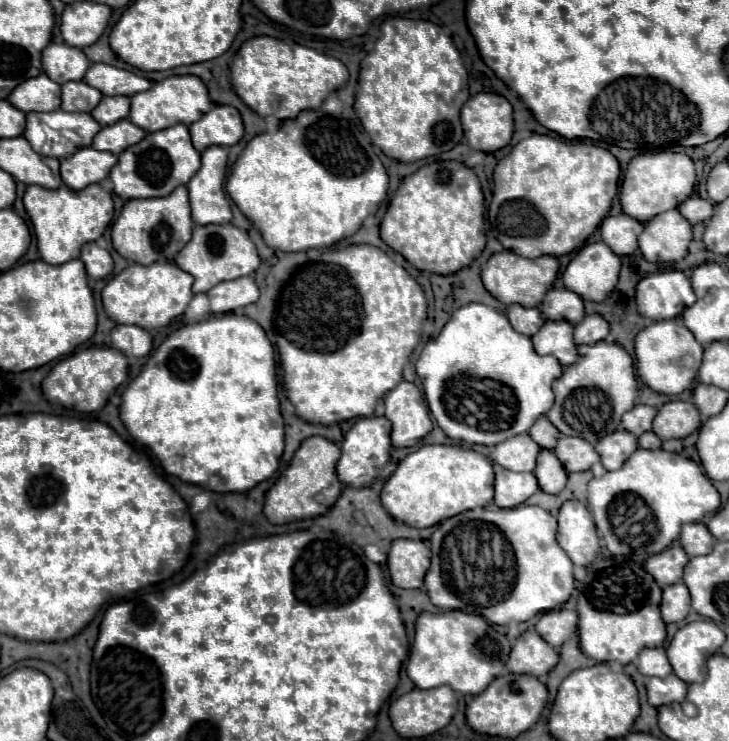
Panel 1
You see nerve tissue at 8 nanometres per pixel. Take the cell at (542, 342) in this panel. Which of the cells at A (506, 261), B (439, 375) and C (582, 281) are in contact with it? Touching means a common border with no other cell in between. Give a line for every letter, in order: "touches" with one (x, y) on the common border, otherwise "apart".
A: apart
B: touches (544, 354)
C: apart

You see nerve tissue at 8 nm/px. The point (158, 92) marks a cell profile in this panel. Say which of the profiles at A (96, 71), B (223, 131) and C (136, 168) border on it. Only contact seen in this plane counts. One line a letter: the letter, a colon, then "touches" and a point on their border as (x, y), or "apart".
A: touches (142, 90)
B: touches (202, 116)
C: touches (168, 127)

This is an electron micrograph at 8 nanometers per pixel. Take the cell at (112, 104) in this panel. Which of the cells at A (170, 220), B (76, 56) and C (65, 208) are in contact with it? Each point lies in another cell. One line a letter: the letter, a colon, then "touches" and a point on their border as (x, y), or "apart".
A: apart
B: apart
C: apart

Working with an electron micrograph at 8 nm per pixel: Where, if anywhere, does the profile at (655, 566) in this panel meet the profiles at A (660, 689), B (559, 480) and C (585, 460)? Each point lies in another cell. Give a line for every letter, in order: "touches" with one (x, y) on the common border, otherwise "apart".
A: apart
B: apart
C: apart

